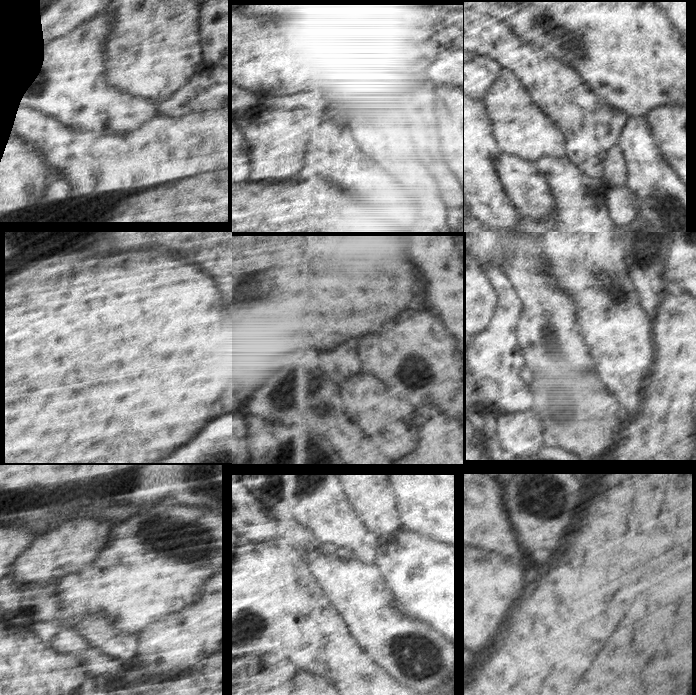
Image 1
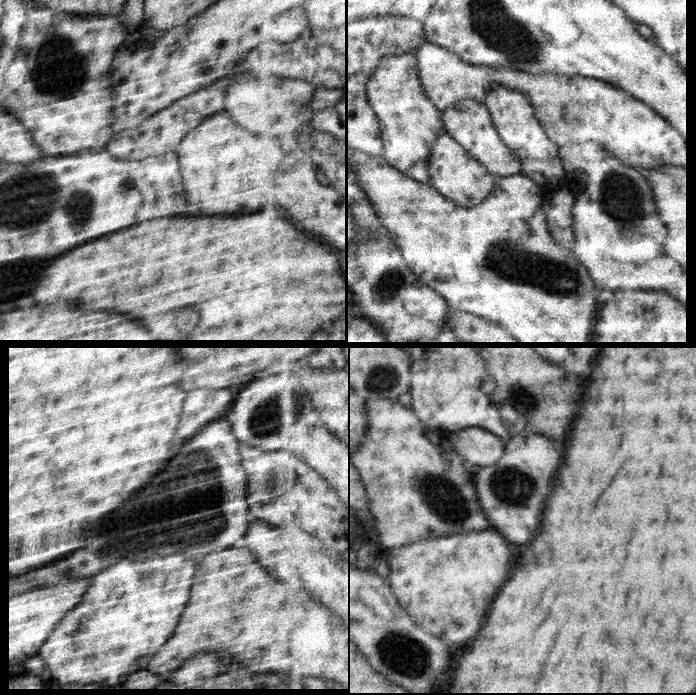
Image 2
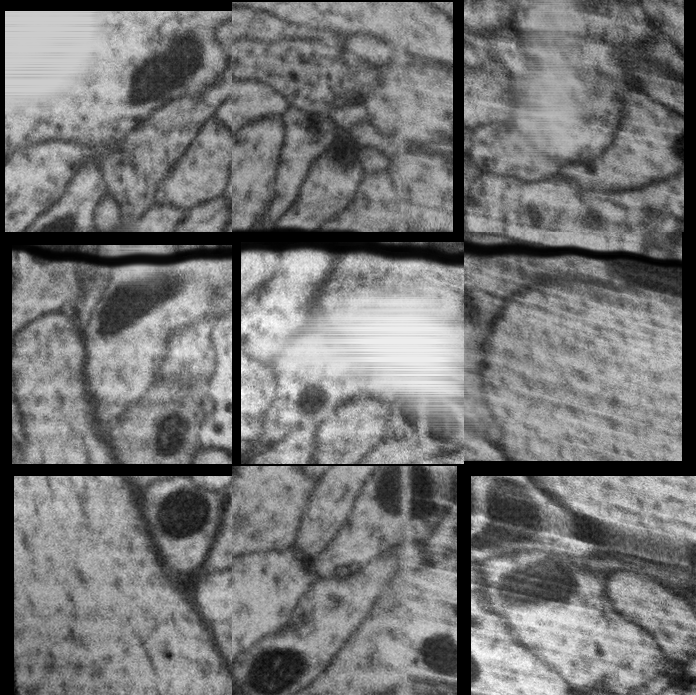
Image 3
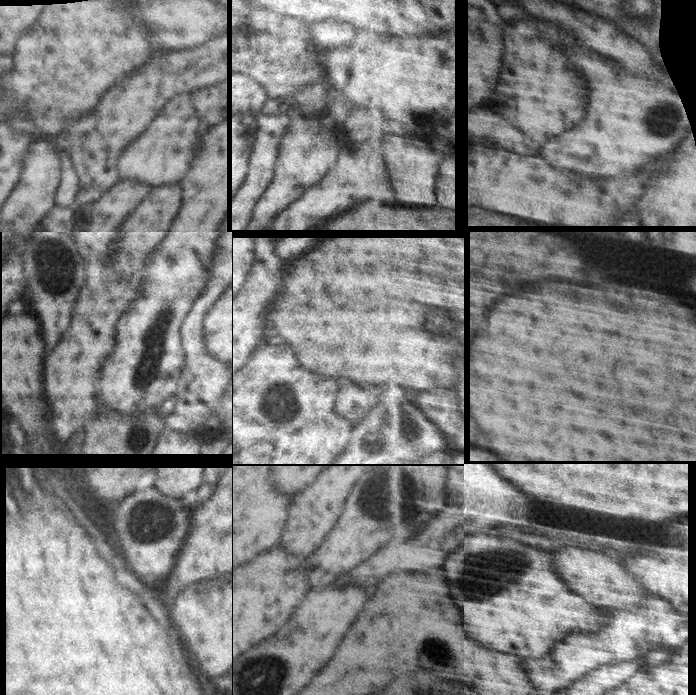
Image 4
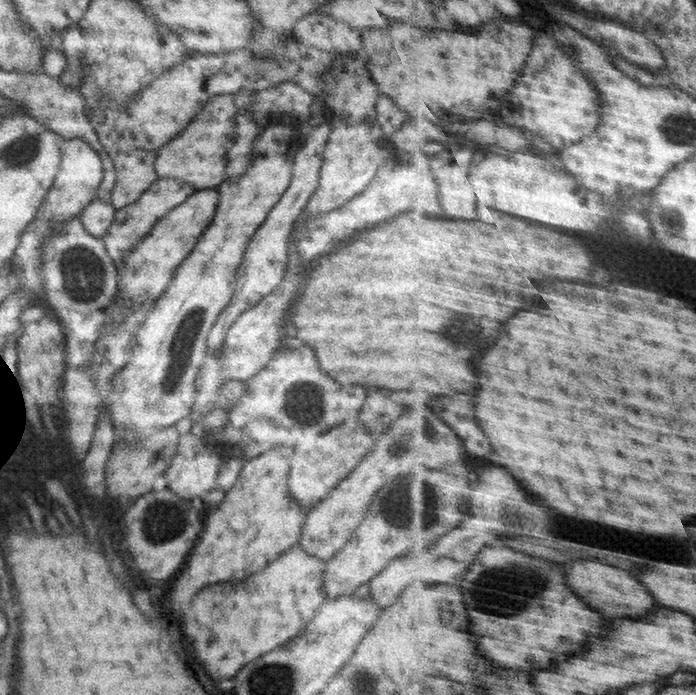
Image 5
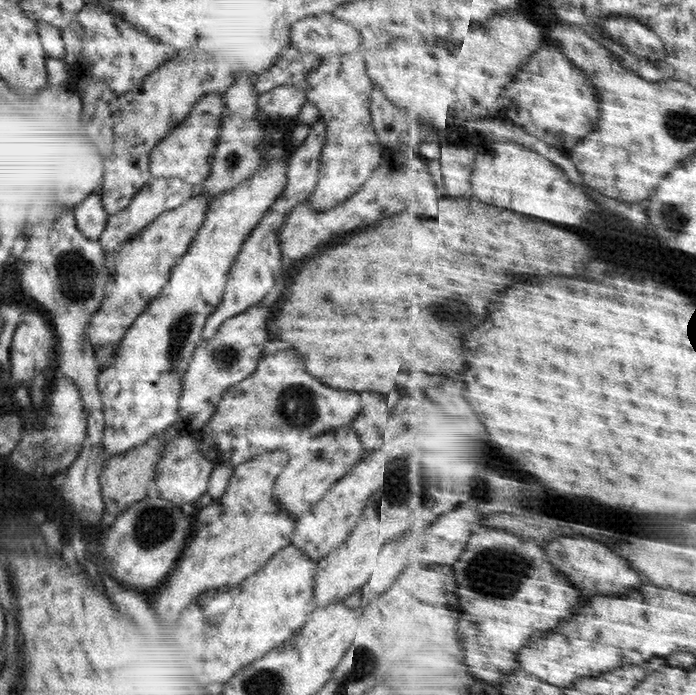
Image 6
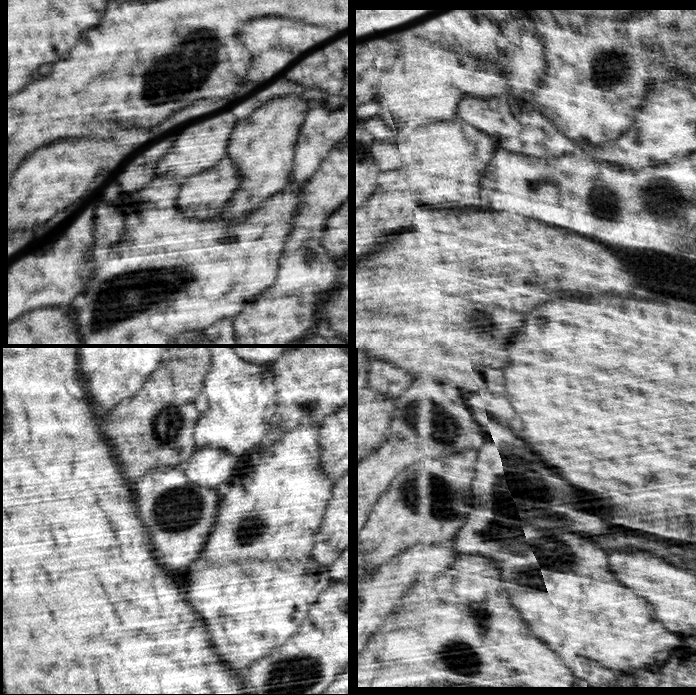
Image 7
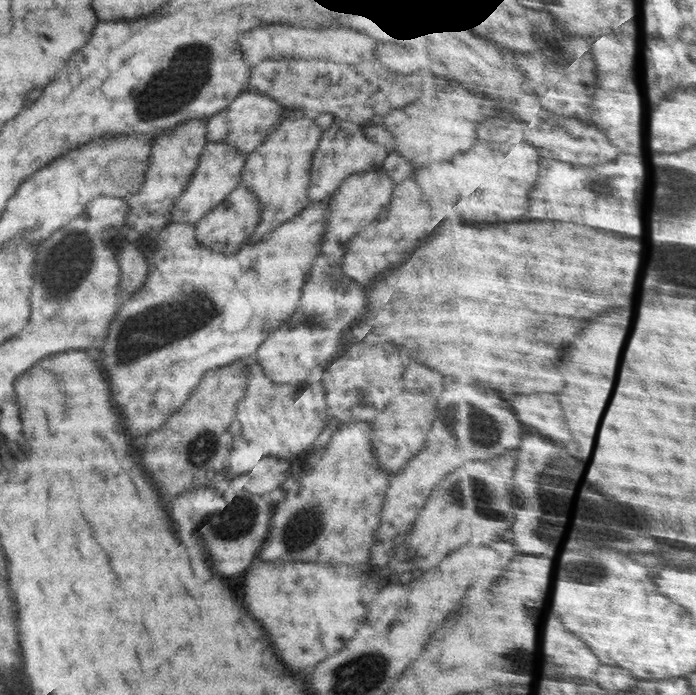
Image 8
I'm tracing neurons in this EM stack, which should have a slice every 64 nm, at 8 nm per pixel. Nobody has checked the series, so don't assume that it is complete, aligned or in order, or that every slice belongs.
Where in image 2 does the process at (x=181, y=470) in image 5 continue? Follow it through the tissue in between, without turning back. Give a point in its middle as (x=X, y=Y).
(x=475, y=446)

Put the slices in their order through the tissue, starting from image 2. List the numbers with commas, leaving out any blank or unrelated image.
2, 8, 7, 3, 1, 4, 5, 6

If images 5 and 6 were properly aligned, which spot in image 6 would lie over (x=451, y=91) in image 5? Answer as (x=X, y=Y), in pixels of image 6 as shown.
(x=458, y=89)

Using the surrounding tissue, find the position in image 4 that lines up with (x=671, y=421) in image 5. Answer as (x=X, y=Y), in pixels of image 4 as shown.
(x=662, y=416)

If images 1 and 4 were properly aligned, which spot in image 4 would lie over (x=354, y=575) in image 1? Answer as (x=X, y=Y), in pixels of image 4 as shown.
(x=329, y=598)

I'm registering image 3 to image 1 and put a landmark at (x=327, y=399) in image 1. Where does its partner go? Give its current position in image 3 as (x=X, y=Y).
(x=396, y=427)

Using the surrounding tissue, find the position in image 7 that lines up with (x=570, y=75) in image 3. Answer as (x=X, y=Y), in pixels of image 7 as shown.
(x=579, y=53)

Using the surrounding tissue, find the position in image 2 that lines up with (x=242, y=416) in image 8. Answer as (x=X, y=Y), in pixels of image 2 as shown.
(x=483, y=373)

